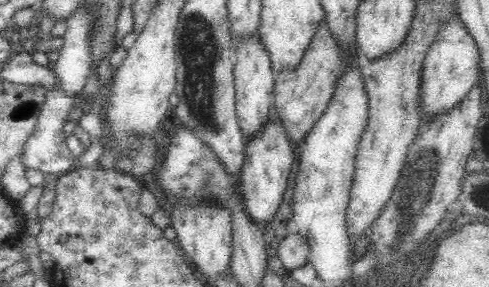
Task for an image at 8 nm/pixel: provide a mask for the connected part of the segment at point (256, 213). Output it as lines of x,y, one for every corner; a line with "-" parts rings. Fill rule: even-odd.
276,118
269,120
263,129
246,145
246,157
239,175
239,194
243,200
245,210
249,212
249,218
259,226
273,222
287,189
289,173
294,163
294,151
289,144
289,138
285,134
285,128
281,126
281,120

